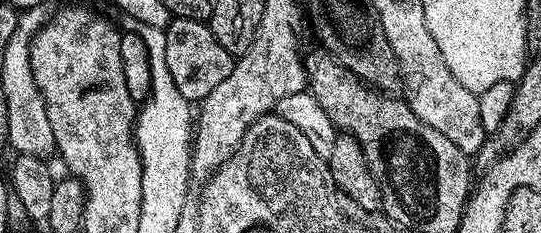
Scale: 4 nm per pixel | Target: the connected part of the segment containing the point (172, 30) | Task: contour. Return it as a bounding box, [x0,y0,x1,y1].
[165,18,236,103]

